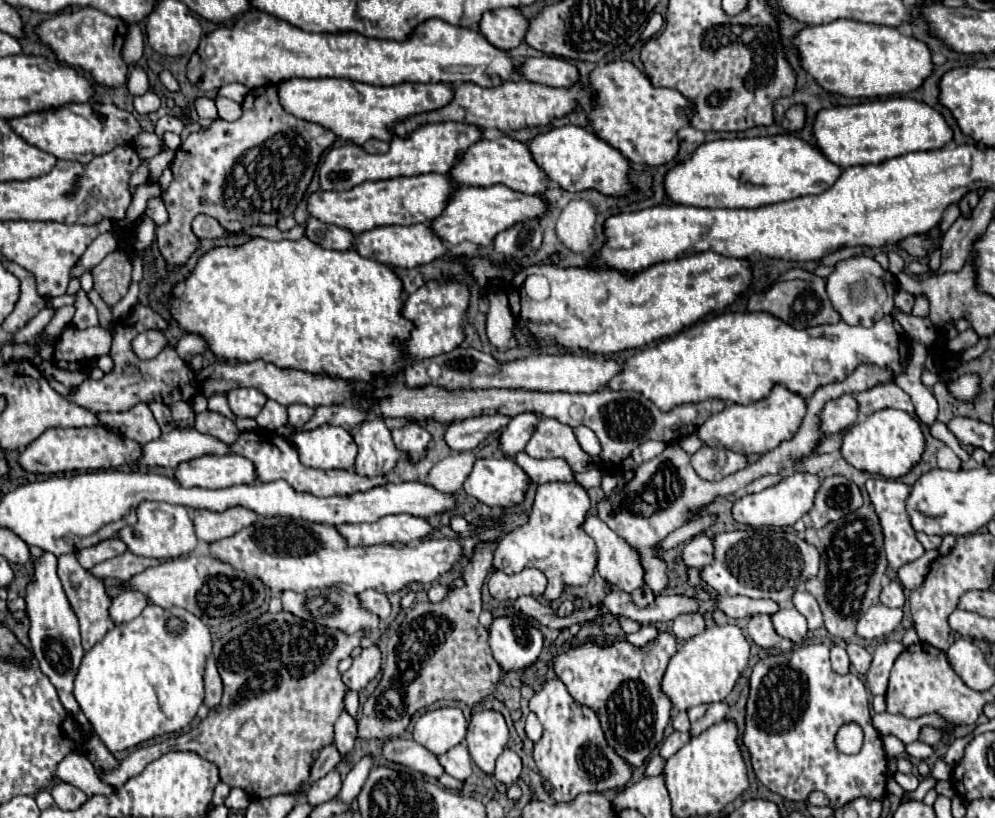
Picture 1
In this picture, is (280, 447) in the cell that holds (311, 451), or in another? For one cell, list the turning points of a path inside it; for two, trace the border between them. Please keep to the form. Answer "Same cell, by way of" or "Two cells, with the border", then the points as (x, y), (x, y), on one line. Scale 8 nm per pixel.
Two cells, with the border (289, 439), (289, 441), (294, 445), (294, 448), (298, 451), (302, 464), (305, 464), (310, 468), (319, 468), (322, 470), (355, 469)

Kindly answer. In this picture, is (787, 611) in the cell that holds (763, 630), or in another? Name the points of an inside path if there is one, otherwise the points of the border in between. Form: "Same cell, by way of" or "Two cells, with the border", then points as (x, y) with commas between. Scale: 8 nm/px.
Two cells, with the border (772, 617), (772, 622), (774, 628), (776, 629), (776, 632), (778, 632), (780, 636), (783, 636), (784, 638), (791, 640), (796, 646)

